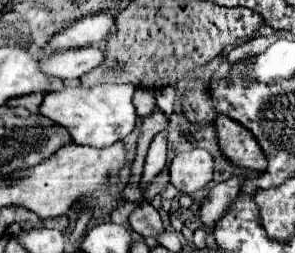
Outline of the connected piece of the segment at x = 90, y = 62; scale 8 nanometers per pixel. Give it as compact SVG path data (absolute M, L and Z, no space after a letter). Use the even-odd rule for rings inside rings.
M75 48L75 50L63 50L55 52L39 62L39 68L43 74L51 78L81 78L89 70L97 68L103 62L105 52L101 48Z

